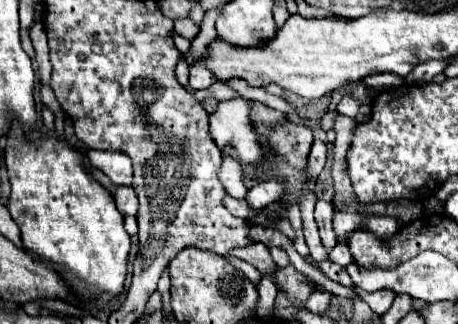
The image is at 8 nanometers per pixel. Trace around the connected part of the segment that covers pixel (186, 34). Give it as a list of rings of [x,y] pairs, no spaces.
[[[189,17],[174,21],[174,30],[182,37],[193,40],[200,31],[200,26],[195,24]]]

